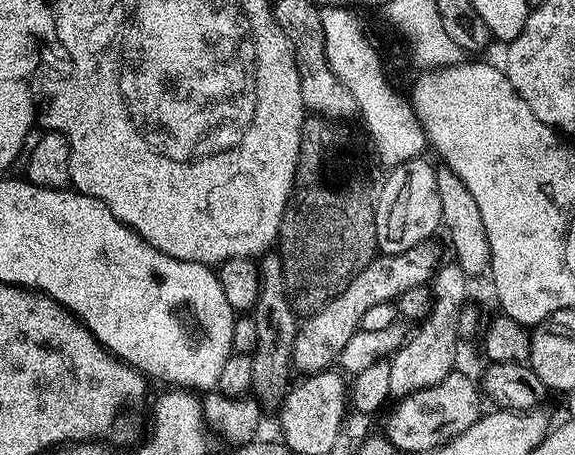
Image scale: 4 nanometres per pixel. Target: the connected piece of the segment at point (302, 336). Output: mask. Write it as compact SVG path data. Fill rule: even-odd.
M430 241L421 243L408 249L404 255L375 255L364 270L352 277L352 285L348 285L348 289L344 289L340 297L328 301L324 309L309 316L299 326L294 338L293 366L299 367L302 373L331 368L337 362L340 349L344 349L344 345L348 345L348 340L360 329L360 317L364 317L367 309L397 300L398 296L412 286L426 287L440 265L438 251L432 244Z

